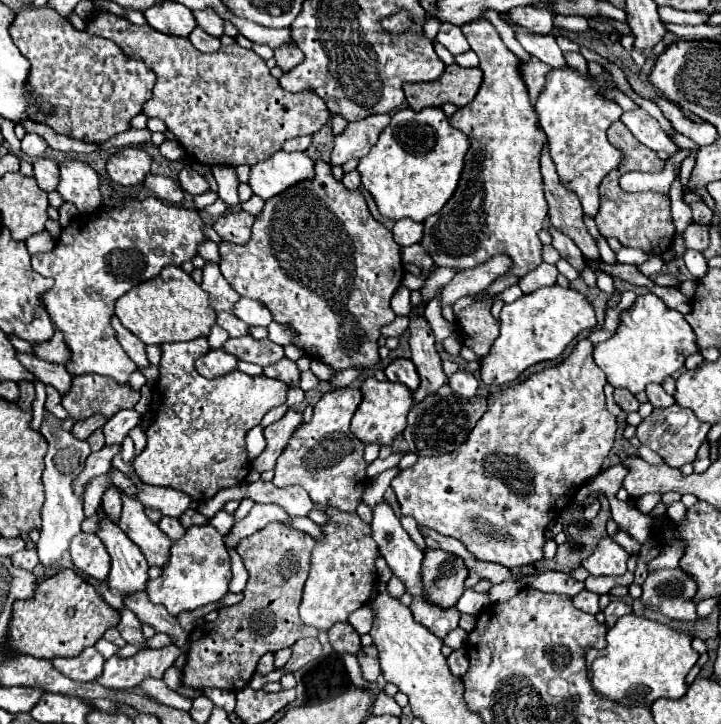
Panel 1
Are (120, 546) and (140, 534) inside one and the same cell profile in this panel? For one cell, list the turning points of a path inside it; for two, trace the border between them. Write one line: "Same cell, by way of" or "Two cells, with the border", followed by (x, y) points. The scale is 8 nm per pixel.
Two cells, with the border (117, 523), (119, 528), (125, 532), (126, 537), (129, 537), (130, 541), (133, 541), (134, 545), (141, 549), (150, 567)

